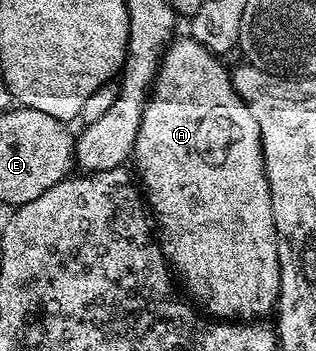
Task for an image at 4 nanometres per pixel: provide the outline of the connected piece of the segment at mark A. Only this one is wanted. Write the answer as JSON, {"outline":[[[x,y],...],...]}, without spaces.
{"outline":[[[173,38],[160,56],[156,82],[144,106],[132,159],[142,187],[144,182],[146,203],[158,227],[160,222],[159,242],[166,248],[175,274],[184,278],[189,293],[197,299],[195,302],[220,321],[260,321],[273,314],[280,297],[274,209],[258,121],[254,121],[254,113],[238,97],[223,61],[194,38]]]}

